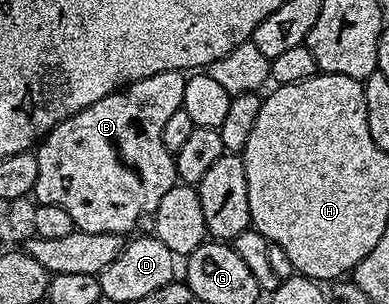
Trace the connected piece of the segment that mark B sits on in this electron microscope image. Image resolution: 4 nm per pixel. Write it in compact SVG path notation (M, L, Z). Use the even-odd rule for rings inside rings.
M181 70L157 72L145 80L130 82L121 90L89 104L72 118L57 124L38 143L34 151L37 160L37 184L33 198L40 206L57 204L69 212L77 230L85 232L109 232L120 236L135 226L138 218L154 215L161 196L177 185L175 159L165 148L161 132L169 116L181 109L188 75Z

